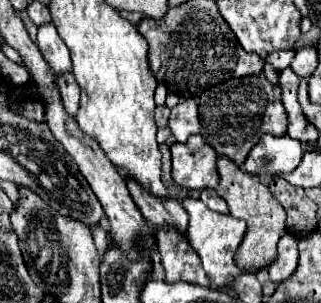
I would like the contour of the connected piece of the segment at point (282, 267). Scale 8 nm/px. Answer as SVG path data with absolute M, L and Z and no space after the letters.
M286 232L280 242L278 242L278 258L270 264L268 272L270 272L270 280L276 284L282 284L284 280L288 280L298 266L298 250L296 250L298 240Z

